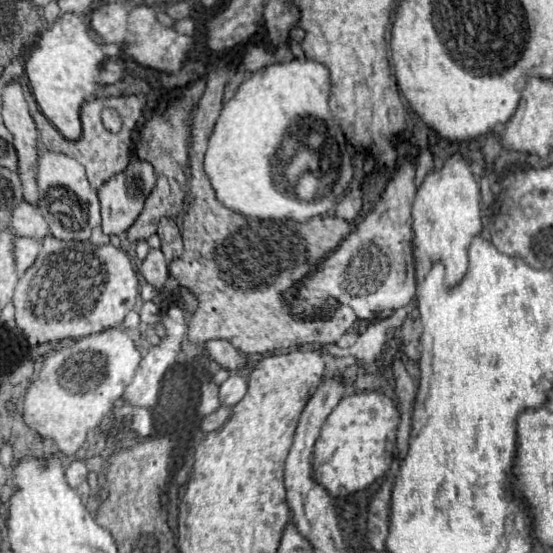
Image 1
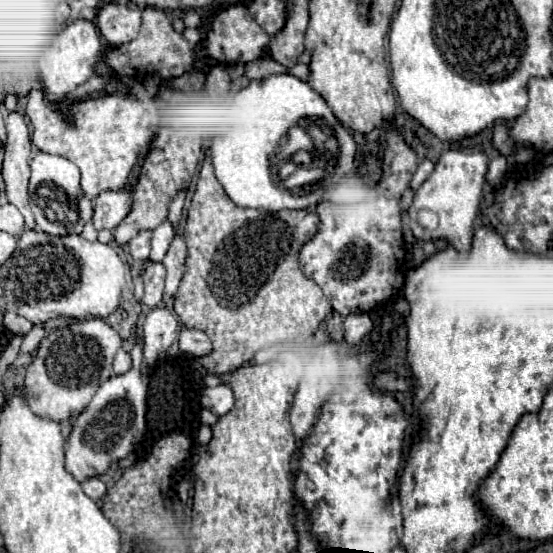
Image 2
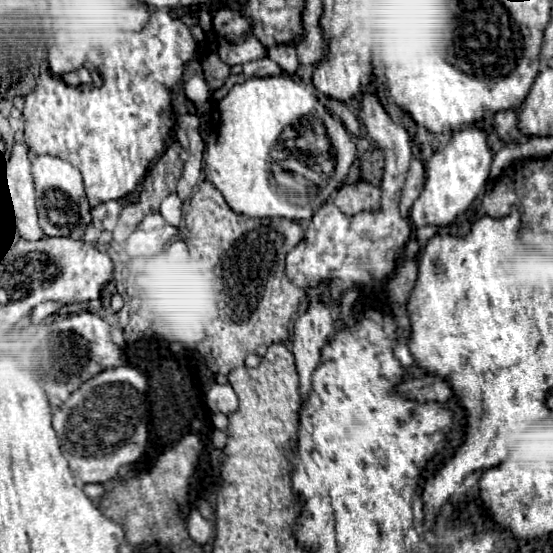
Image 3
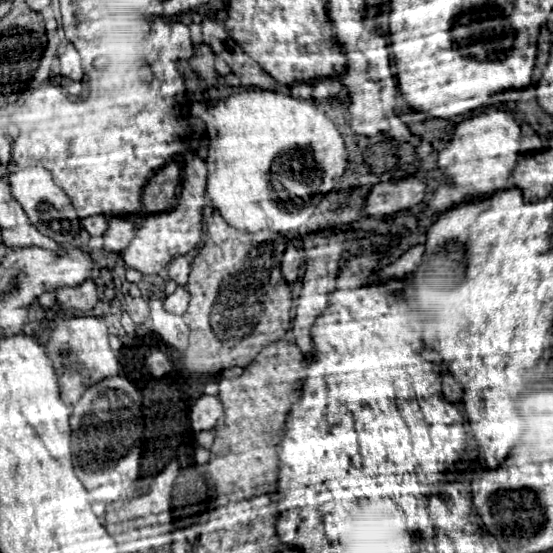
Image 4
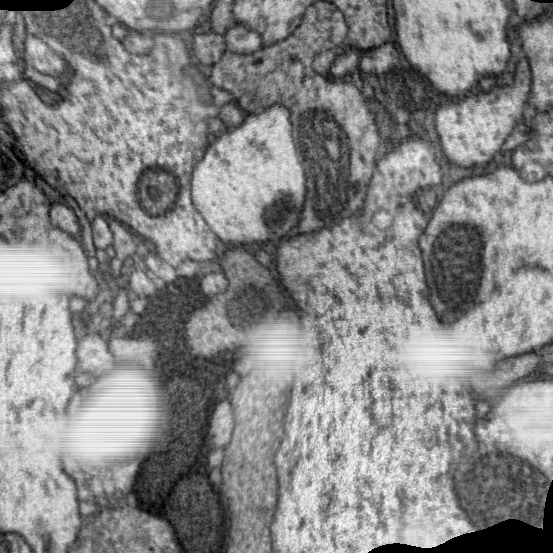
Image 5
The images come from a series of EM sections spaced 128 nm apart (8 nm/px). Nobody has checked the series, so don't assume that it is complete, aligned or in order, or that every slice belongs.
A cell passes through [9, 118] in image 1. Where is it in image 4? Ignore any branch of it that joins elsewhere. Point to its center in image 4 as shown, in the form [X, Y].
[18, 233]

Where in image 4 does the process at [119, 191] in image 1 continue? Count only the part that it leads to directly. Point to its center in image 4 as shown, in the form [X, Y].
[96, 224]

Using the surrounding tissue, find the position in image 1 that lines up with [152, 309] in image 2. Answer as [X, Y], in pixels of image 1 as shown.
[161, 311]

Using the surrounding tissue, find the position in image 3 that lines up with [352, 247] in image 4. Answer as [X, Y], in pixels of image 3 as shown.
[350, 251]

